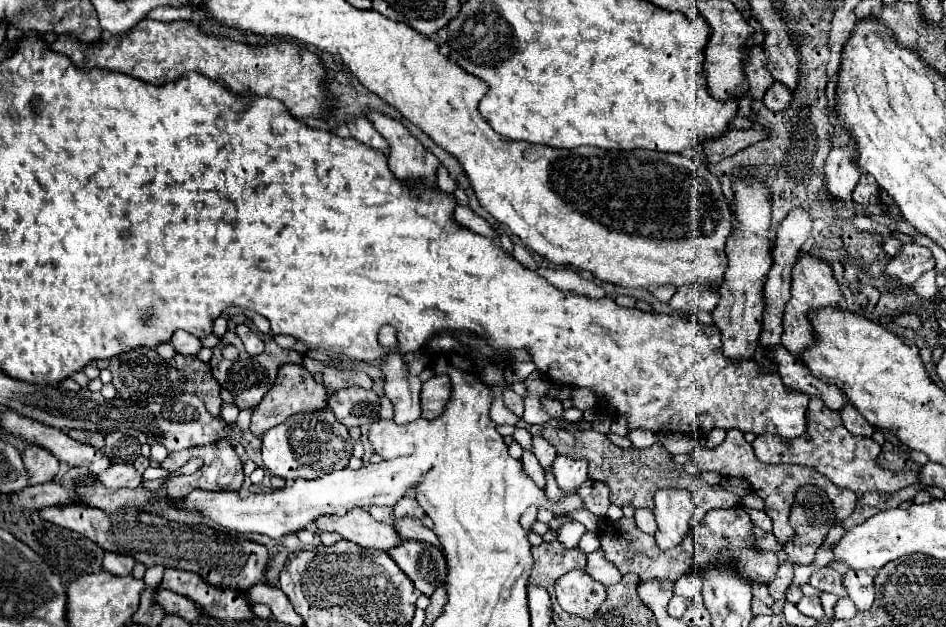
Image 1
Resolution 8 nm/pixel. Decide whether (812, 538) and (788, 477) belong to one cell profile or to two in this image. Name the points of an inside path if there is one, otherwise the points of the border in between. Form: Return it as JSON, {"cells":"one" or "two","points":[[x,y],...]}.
{"cells":"two","points":[[785,544],[794,535],[793,528],[789,525],[789,513],[795,500],[796,492],[805,483],[812,483],[818,488],[822,488]]}

